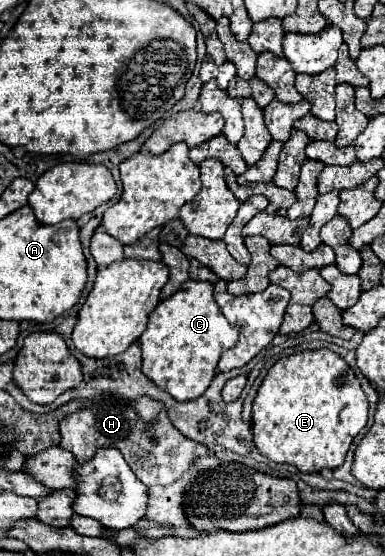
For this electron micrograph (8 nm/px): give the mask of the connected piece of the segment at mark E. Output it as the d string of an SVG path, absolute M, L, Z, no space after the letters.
M317 349L317 351L301 351L301 353L295 353L295 355L289 355L289 357L283 357L279 359L267 373L267 377L263 379L259 391L257 391L257 397L255 397L255 403L253 403L253 437L255 437L255 447L259 449L261 455L269 457L271 461L275 463L289 463L289 465L295 465L301 473L319 473L321 469L337 469L343 465L345 461L345 455L353 443L353 439L361 433L361 429L367 425L367 411L369 411L369 403L367 403L367 395L363 393L361 385L359 385L359 379L355 377L353 369L337 355L333 353L331 349Z

